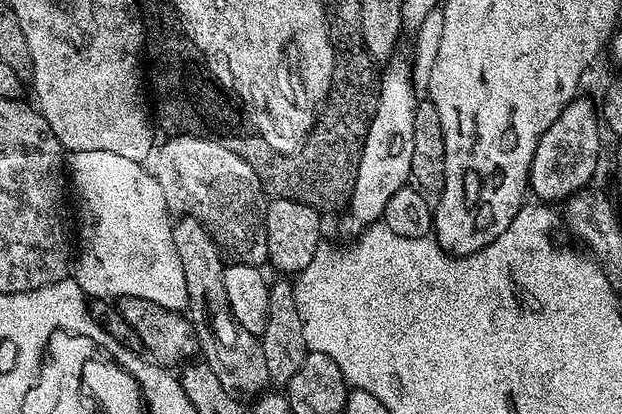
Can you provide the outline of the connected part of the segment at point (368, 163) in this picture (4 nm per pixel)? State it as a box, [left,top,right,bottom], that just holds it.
[341,56,419,235]

